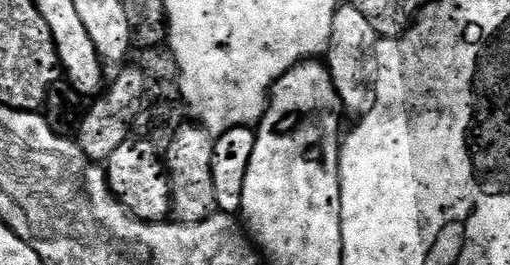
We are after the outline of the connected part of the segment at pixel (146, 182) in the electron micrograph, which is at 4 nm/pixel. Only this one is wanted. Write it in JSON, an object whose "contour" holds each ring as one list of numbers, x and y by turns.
{"contour":[[132,137,127,139,113,152,105,164,107,180,115,195,122,201,130,211,139,219,147,223,164,222,171,215,171,176,167,173,167,165,164,156,151,144,152,140,147,137]]}

